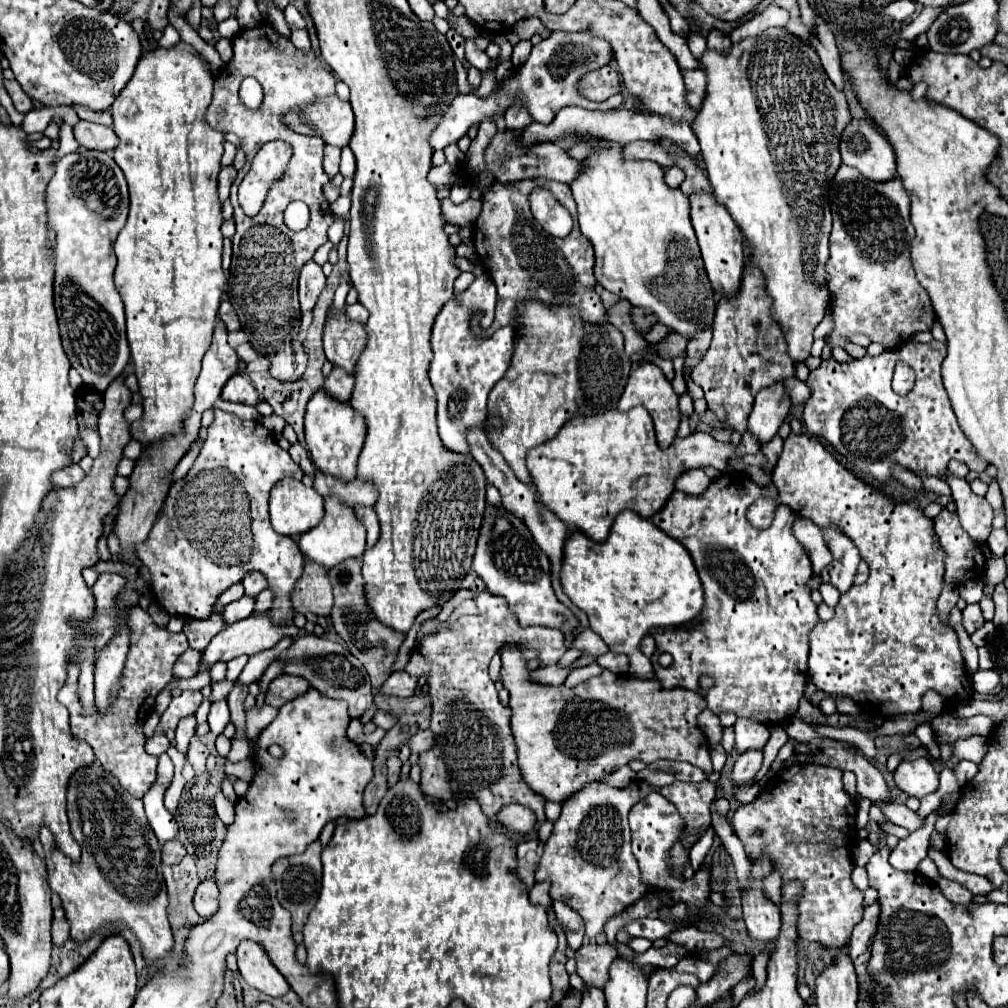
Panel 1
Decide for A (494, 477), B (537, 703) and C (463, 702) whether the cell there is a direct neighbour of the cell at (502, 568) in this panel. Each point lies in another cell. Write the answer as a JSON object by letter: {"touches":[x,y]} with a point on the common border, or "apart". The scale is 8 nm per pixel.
{"A":{"touches":[532,536]},"B":"apart","C":{"touches":[516,615]}}

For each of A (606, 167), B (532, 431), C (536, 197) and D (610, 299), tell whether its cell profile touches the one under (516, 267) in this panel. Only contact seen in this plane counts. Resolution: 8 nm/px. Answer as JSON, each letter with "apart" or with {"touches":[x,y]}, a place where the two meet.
{"A":{"touches":[583,234]},"B":{"touches":[556,304]},"C":{"touches":[541,224]},"D":{"touches":[599,298]}}

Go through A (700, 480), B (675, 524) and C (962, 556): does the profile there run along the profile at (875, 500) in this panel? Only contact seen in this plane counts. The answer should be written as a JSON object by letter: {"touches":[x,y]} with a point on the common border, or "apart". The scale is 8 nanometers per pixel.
{"A":"apart","B":{"touches":[808,649]},"C":{"touches":[941,549]}}

